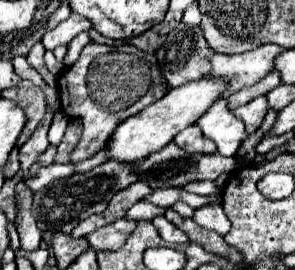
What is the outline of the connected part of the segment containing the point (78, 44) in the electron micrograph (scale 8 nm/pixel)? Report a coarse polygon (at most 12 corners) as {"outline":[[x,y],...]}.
{"outline":[[88,32],[68,44],[64,58],[66,68],[76,62],[82,50],[90,42]]}

